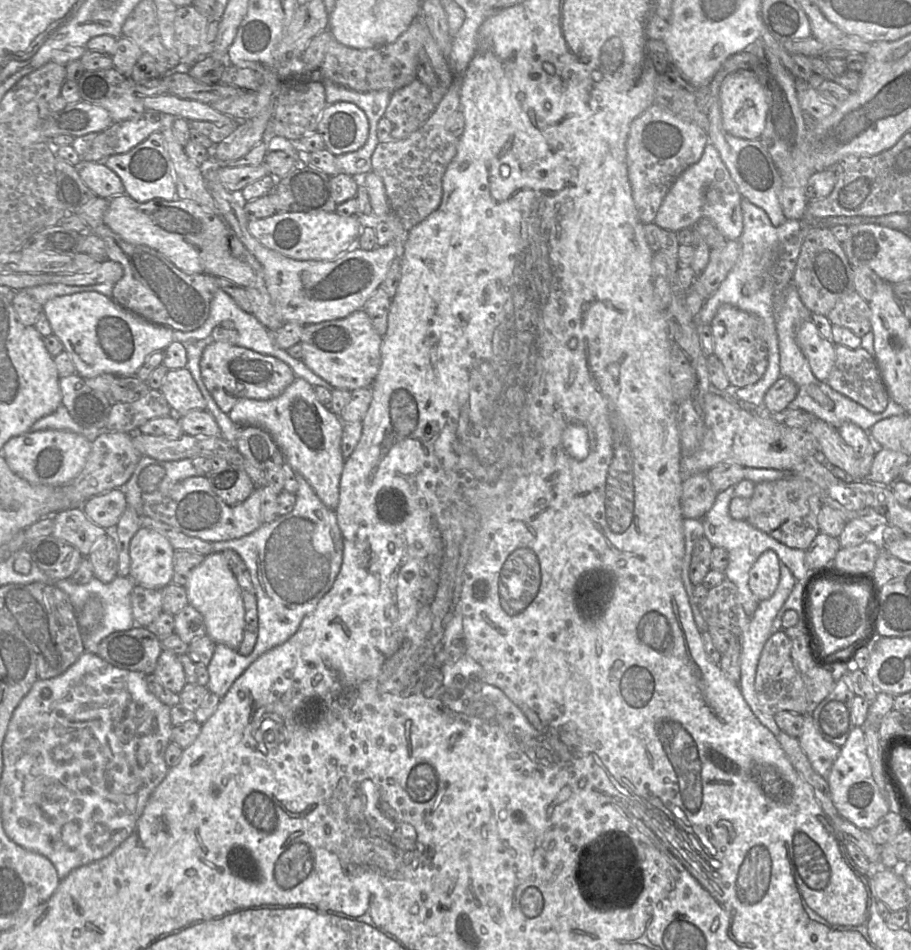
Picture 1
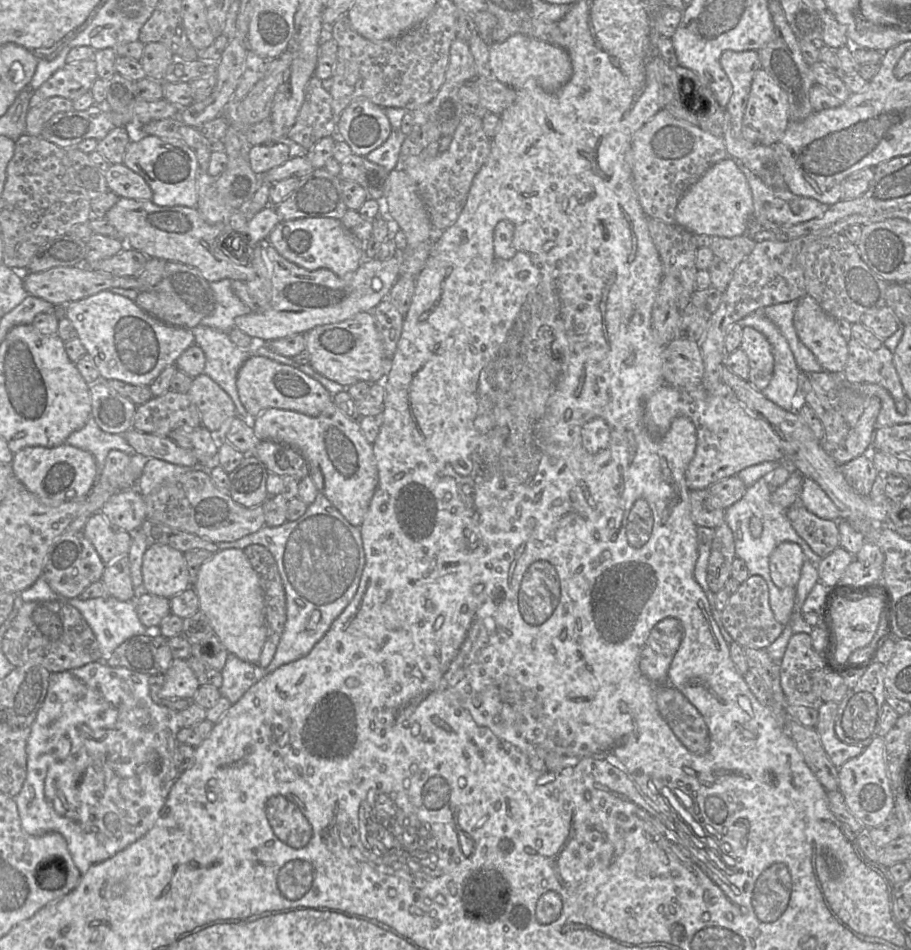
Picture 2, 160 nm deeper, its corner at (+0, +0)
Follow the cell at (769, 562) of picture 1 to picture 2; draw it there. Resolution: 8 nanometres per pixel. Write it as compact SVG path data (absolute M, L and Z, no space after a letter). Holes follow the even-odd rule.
M783 542L773 551L769 560L770 578L778 588L795 587L805 563L801 547L793 542Z

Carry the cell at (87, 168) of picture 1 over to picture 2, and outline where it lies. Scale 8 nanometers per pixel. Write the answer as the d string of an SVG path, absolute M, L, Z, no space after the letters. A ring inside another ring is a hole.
M113 164L104 172L109 191L120 198L151 201L152 190L142 176L124 164Z

